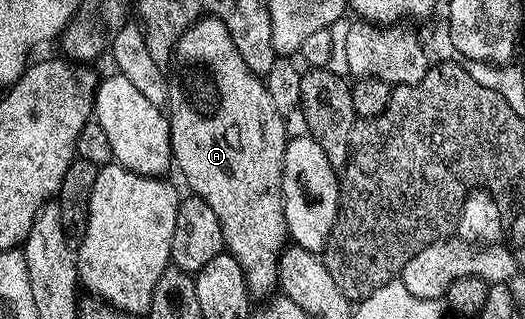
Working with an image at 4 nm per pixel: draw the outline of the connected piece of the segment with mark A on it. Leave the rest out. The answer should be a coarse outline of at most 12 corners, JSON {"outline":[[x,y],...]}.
{"outline":[[229,29],[175,42],[177,171],[248,291],[289,239],[285,117]]}

